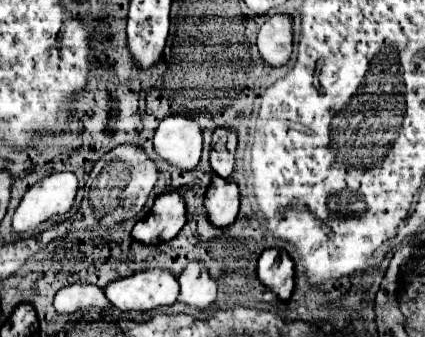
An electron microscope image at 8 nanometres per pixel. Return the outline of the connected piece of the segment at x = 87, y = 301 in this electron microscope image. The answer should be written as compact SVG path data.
M68 285L62 287L56 297L54 297L54 309L60 315L70 315L76 313L78 309L108 309L110 303L104 297L104 291L96 285Z

